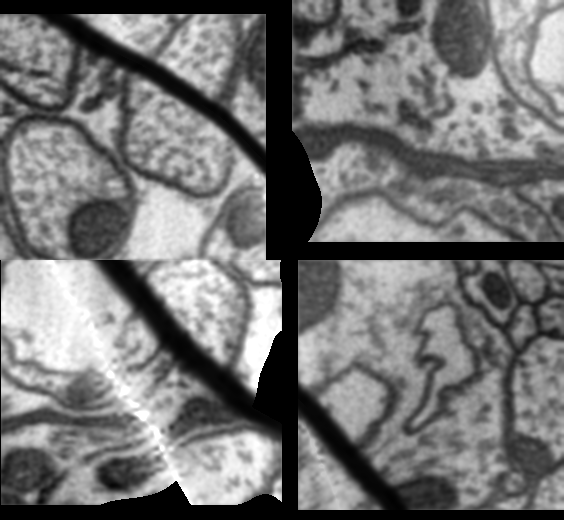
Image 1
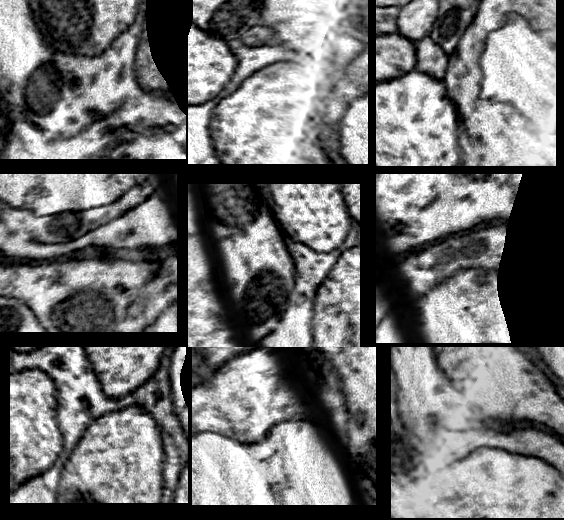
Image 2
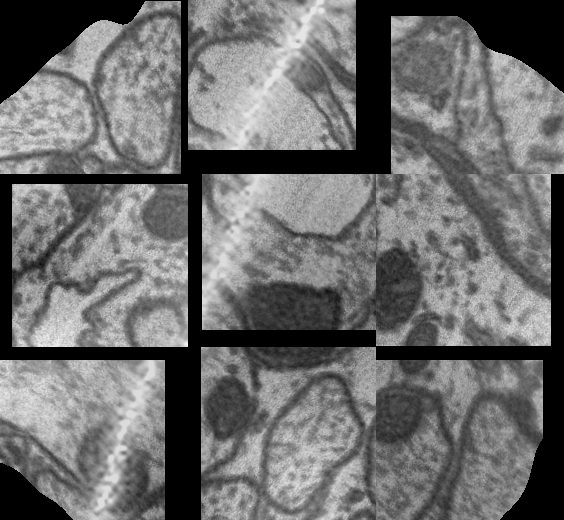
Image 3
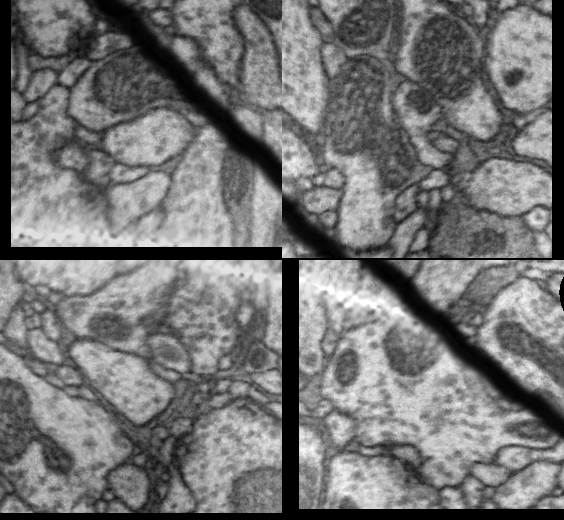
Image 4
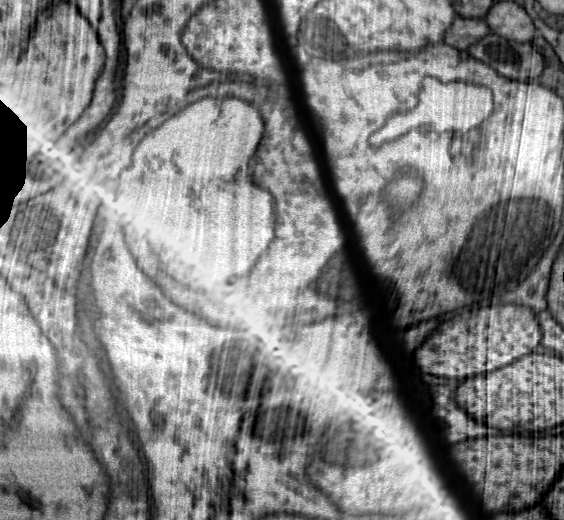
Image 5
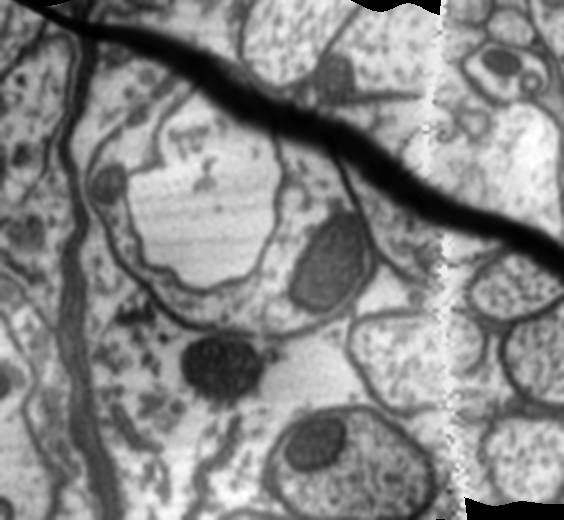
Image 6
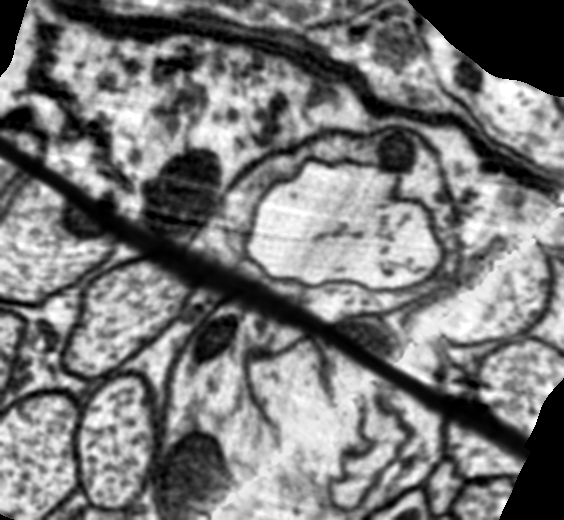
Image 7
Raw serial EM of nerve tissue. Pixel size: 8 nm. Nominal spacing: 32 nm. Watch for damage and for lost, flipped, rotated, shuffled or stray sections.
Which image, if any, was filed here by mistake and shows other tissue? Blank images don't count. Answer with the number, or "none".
4

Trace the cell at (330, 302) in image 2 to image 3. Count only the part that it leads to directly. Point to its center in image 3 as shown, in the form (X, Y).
(314, 436)

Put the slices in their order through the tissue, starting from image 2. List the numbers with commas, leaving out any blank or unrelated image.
2, 5, 3, 1, 7, 6

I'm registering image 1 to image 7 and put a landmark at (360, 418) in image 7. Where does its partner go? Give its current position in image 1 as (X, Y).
(428, 384)

